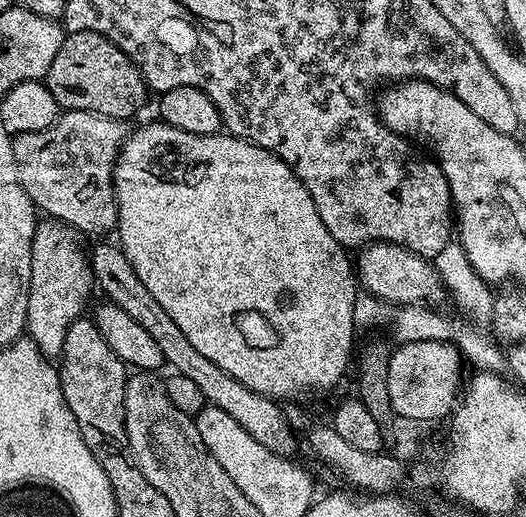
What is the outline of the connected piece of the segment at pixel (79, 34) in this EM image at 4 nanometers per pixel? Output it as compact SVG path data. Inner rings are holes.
M70 31L65 34L62 49L58 49L54 61L50 61L46 82L50 93L54 93L54 101L58 101L64 111L89 111L111 119L131 120L131 115L138 114L143 109L144 102L150 98L142 73L136 68L134 61L130 61L130 57L126 57L126 53L118 49L118 45L93 31Z

